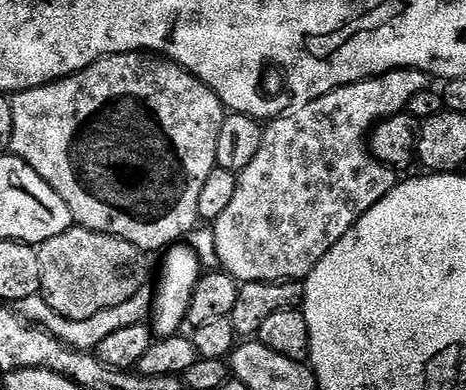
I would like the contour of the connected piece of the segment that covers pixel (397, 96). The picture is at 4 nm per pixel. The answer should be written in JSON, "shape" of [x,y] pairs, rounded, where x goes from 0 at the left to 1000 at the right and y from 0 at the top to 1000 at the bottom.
{"shape":[[[858,172],[852,182],[833,182],[800,203],[783,203],[777,213],[755,213],[742,223],[719,228],[710,238],[667,259],[657,274],[644,274],[637,285],[622,285],[592,305],[575,308],[573,323],[564,333],[564,372],[556,372],[556,392],[547,392],[539,423],[530,423],[530,433],[521,433],[509,449],[504,508],[496,513],[496,526],[487,526],[485,541],[468,562],[455,564],[453,572],[453,590],[466,621],[466,669],[472,692],[500,708],[515,728],[607,726],[661,715],[676,690],[676,679],[685,679],[685,669],[693,669],[693,659],[702,659],[702,649],[712,633],[766,574],[770,556],[779,556],[779,546],[788,546],[788,536],[796,536],[796,526],[822,515],[822,505],[830,505],[830,495],[839,495],[839,485],[852,477],[856,467],[854,441],[839,428],[828,428],[824,418],[815,418],[805,405],[792,387],[790,354],[800,328],[818,308],[835,305],[841,295],[863,292],[876,277],[882,249],[891,249],[891,238],[914,231],[923,221],[921,210],[925,203],[914,185],[897,182],[891,172]]]}

